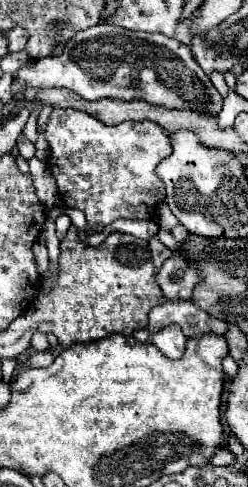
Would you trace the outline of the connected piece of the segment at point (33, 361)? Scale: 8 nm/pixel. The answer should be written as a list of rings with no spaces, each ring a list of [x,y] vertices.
[[[32,352],[28,358],[28,364],[32,368],[48,368],[54,362],[54,356],[50,352]]]

